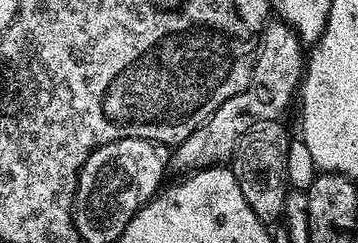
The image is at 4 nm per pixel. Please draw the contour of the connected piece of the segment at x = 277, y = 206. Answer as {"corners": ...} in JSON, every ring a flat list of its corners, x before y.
{"corners":[[281,120,259,122,250,132,243,134,231,161,235,182,239,182,243,198,247,198,247,206,251,206,251,210,255,210,267,226,276,225,284,217,285,199,291,191,287,178,287,150,291,133,283,125]]}

